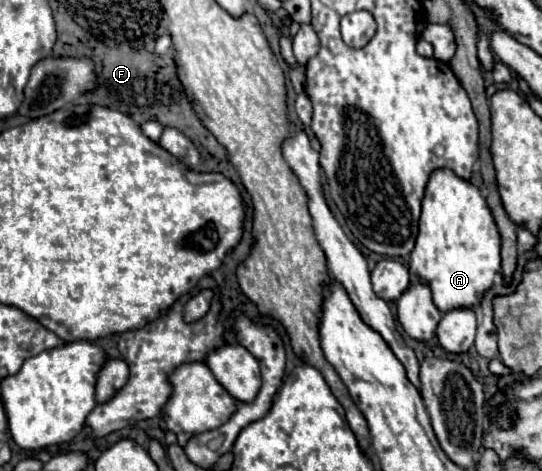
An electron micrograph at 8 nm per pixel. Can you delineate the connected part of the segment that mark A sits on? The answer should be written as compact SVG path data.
M442 167L430 173L422 199L420 231L416 237L416 247L410 253L408 267L412 281L422 281L430 285L434 303L442 313L450 311L452 307L478 307L478 297L484 295L484 291L490 289L494 283L496 271L500 269L500 233L480 189L470 181L458 177L452 169Z

